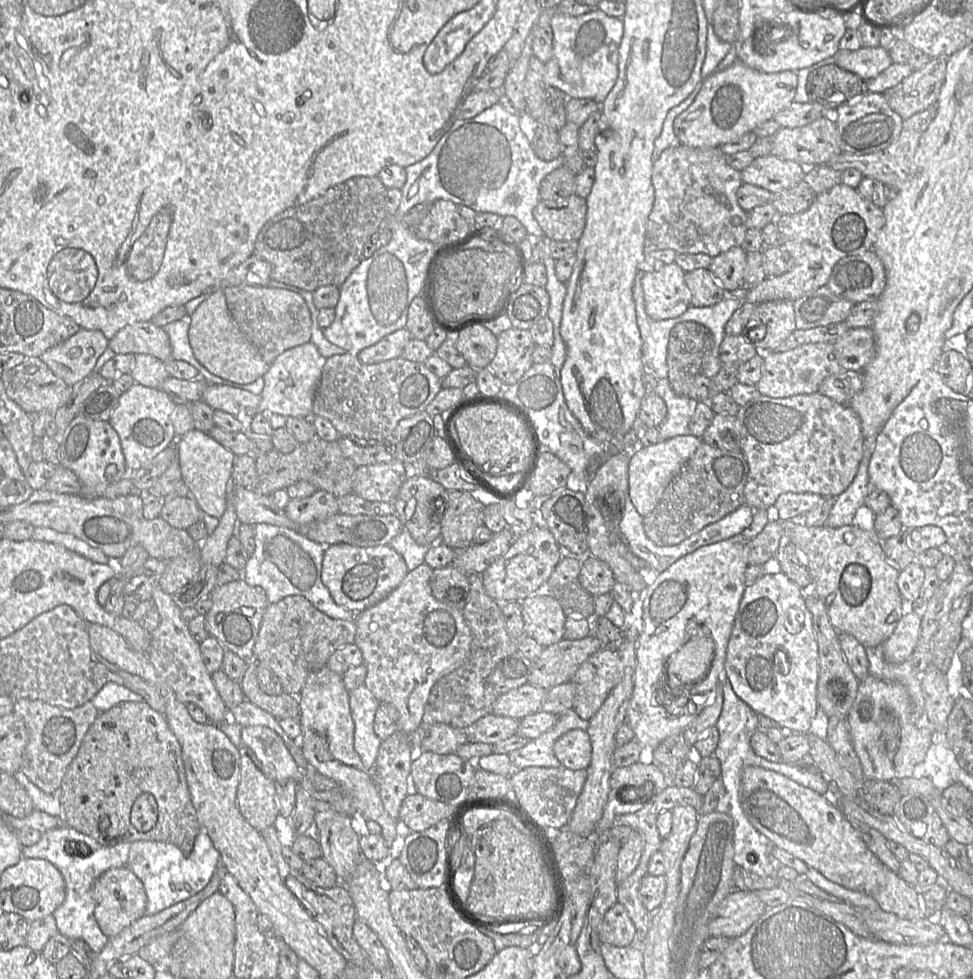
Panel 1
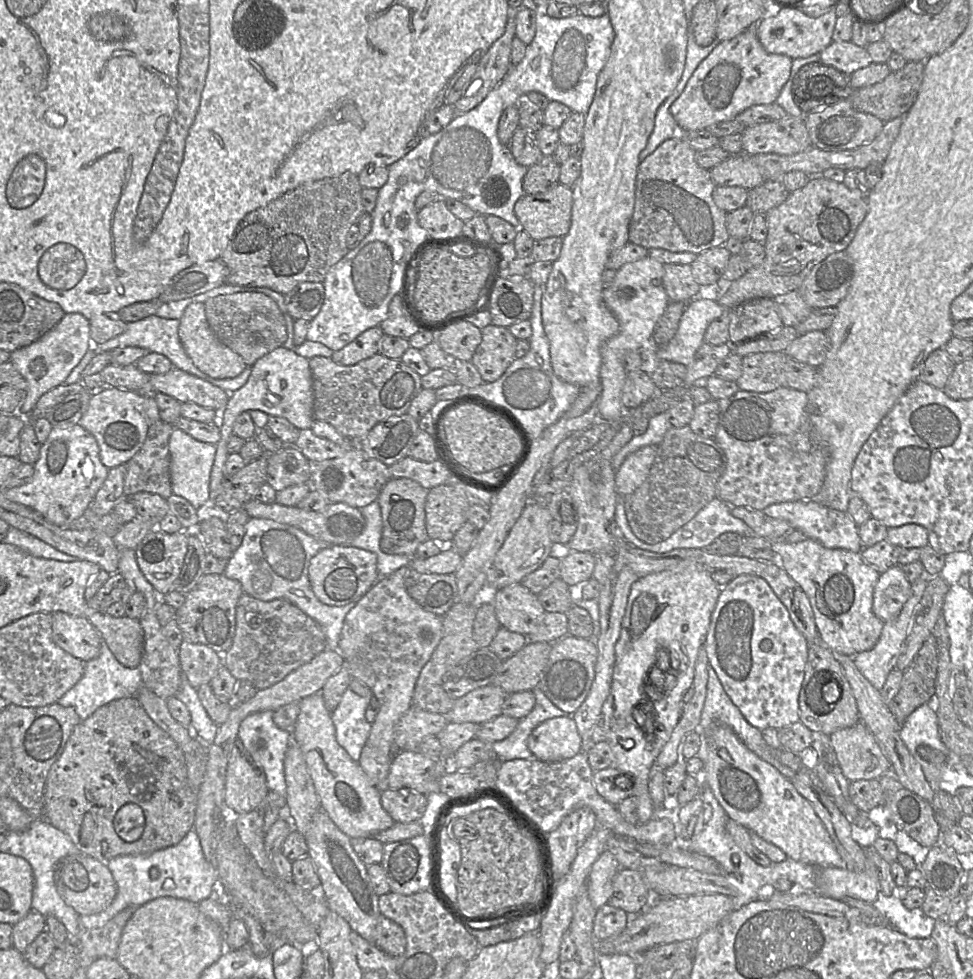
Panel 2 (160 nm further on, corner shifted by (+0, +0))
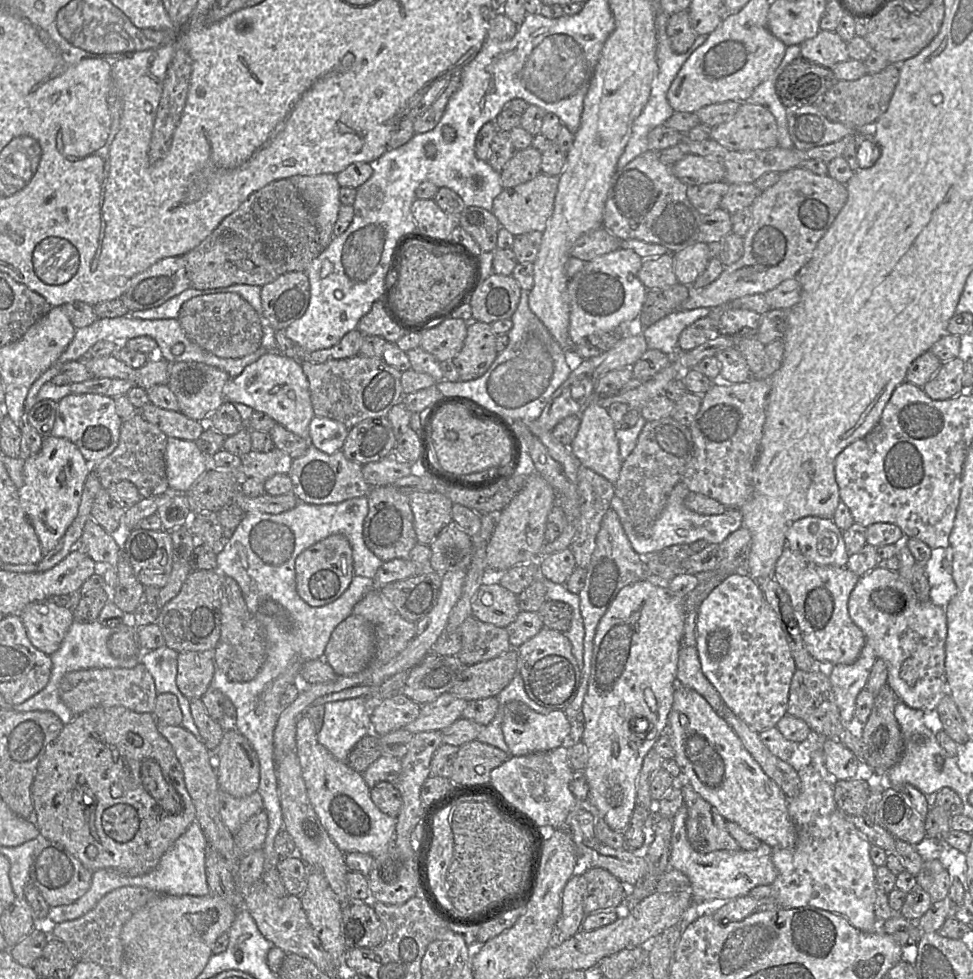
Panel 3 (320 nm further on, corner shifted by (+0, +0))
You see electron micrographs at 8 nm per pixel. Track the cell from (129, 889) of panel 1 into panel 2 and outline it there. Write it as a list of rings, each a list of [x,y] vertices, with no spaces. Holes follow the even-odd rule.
[[[72,854],[63,858],[57,865],[55,882],[61,898],[79,915],[92,915],[105,910],[117,893],[116,882],[107,864],[85,854]]]

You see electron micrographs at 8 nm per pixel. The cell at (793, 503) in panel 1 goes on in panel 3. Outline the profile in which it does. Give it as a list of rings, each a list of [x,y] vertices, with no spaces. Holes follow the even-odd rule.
[[[807,516],[786,531],[786,546],[817,565],[846,567],[849,554],[840,530],[830,518]]]

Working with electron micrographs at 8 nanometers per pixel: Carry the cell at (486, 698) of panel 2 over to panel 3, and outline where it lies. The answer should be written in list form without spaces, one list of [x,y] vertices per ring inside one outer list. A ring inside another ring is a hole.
[[[450,693],[436,700],[422,704],[419,716],[404,728],[412,734],[428,731],[441,731],[462,717],[468,701]]]

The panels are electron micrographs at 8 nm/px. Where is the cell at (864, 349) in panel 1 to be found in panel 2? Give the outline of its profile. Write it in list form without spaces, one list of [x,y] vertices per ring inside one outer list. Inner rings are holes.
[[[812,331],[797,337],[783,352],[796,361],[819,367],[825,362],[829,349],[825,332]]]

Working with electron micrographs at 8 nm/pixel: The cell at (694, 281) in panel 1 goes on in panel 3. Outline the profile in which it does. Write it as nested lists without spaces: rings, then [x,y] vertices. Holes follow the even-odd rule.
[[[672,254],[643,259],[637,277],[648,290],[663,289],[678,283]]]

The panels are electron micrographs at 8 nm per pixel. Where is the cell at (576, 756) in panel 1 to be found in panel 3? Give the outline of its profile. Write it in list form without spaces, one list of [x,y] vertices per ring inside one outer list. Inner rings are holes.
[[[513,701],[504,706],[502,732],[512,755],[523,756],[530,753],[546,752],[569,742],[571,725],[561,710],[551,710],[548,714],[533,711],[521,702]]]

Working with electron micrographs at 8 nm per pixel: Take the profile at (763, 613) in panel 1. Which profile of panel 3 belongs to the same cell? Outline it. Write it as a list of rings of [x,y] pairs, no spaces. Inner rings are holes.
[[[733,573],[727,576],[710,594],[703,600],[698,611],[696,620],[696,649],[701,664],[701,669],[708,681],[718,691],[725,704],[741,720],[749,725],[754,731],[760,733],[772,727],[787,713],[789,689],[792,677],[797,670],[795,661],[790,651],[785,632],[776,612],[769,605],[765,596],[755,580],[745,573]]]

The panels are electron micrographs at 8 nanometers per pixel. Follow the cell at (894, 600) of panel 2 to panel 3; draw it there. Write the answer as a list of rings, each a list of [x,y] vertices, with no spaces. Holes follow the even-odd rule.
[[[876,566],[871,569],[864,575],[860,576],[855,587],[853,588],[849,600],[848,600],[848,612],[853,620],[853,622],[863,631],[866,637],[866,644],[870,645],[874,650],[875,656],[877,659],[882,659],[887,666],[888,676],[887,676],[887,685],[890,686],[894,692],[897,694],[899,700],[905,703],[907,706],[914,709],[926,709],[927,705],[938,700],[940,702],[943,694],[948,694],[946,692],[946,673],[945,673],[945,643],[947,637],[947,620],[945,615],[945,609],[934,605],[934,603],[930,601],[921,601],[916,592],[913,589],[912,581],[908,583],[904,581],[904,579],[900,576],[898,571],[892,571],[888,568],[882,568],[880,566]]]

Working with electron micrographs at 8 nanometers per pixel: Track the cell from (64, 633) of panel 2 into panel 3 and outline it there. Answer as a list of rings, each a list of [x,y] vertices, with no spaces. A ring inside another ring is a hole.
[[[52,600],[30,603],[19,616],[32,645],[47,655],[58,650],[74,623],[71,607]]]

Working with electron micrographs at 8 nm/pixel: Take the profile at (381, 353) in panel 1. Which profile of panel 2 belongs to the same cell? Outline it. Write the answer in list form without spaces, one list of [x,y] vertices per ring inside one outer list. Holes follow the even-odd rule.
[[[379,326],[372,327],[340,350],[334,351],[331,359],[340,365],[354,365],[378,353],[379,341],[384,333]]]

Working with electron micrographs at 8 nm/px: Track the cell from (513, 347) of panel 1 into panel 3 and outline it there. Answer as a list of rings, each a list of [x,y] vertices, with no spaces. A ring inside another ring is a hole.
[[[472,320],[468,322],[463,347],[452,361],[460,380],[469,381],[481,377],[497,355],[496,334],[490,324]]]

